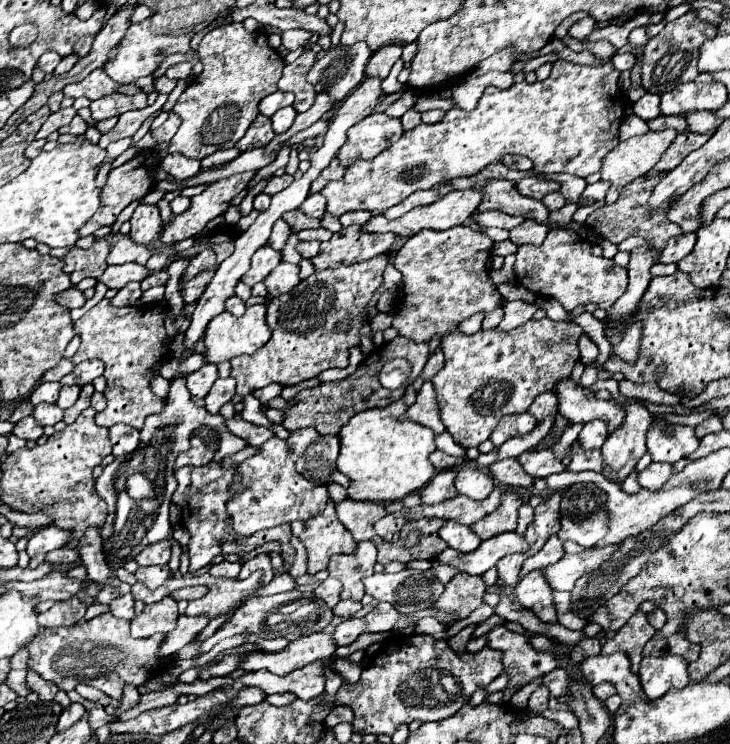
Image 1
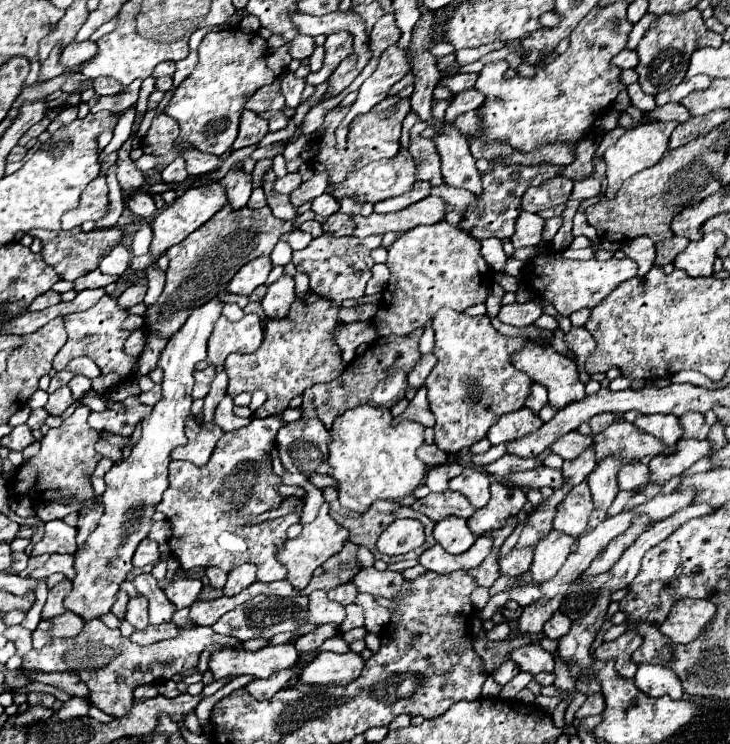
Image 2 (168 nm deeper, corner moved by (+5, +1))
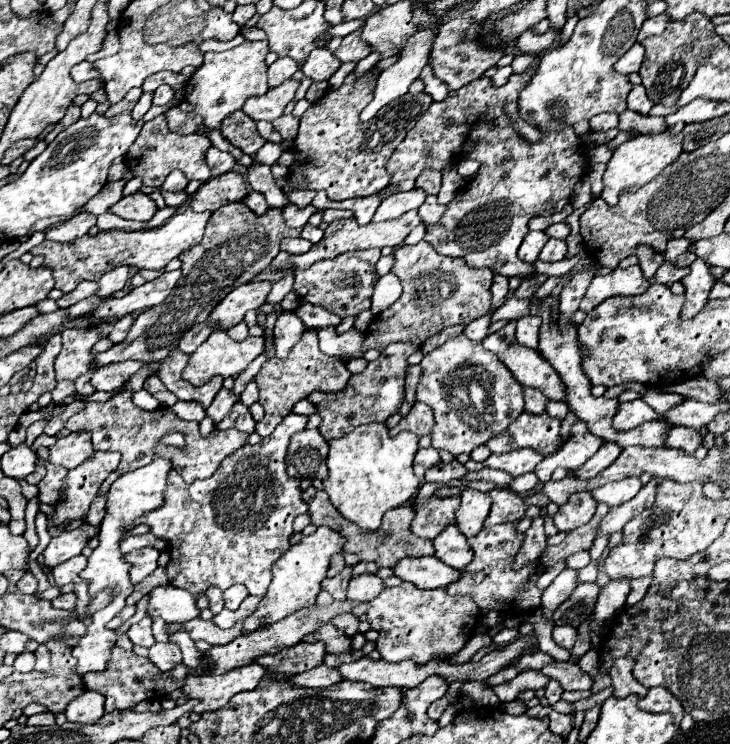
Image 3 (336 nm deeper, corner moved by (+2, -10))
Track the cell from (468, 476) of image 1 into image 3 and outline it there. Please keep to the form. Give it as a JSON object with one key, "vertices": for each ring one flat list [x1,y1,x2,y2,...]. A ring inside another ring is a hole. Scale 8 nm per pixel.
{"vertices":[[464,490,462,504,456,510,456,526,464,536,476,536,482,530,482,524,490,512,490,496,480,490]]}

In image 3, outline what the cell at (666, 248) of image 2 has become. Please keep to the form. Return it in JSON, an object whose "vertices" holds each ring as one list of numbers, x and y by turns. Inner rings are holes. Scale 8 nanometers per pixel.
{"vertices":[[664,262,658,272,654,274,654,280,664,286,672,286,674,282,680,282,684,276,688,276,688,268,672,268,672,264]]}

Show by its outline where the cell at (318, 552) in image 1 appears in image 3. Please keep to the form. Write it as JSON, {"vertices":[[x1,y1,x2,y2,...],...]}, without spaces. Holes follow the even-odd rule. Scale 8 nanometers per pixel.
{"vertices":[[320,526,314,534,304,536,298,544,290,546,288,552,284,552,284,556,280,556,280,560,274,564,274,580,266,592,266,596,262,598,258,610,248,616,244,620,244,628,242,632,254,632,256,628,276,622,300,608,308,608,316,602,316,596,320,592,320,582,326,578,326,570,330,564,330,556,340,552,344,546,344,536,340,536,338,532,334,532,328,526]]}

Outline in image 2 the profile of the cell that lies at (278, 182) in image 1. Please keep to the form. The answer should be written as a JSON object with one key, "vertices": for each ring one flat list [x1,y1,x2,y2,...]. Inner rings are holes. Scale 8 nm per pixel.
{"vertices":[[287,173,285,177,275,179,275,183,273,183,273,191,277,191,277,193,291,193,291,191,297,189,299,185,301,185,301,177,299,177,299,173]]}

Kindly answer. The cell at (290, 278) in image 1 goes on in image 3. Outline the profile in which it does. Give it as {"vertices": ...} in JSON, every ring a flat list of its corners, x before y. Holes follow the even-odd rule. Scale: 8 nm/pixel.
{"vertices":[[284,312,278,316,274,326,274,344,276,344,276,356,286,358,290,348,302,338,306,332,302,320,294,312]]}

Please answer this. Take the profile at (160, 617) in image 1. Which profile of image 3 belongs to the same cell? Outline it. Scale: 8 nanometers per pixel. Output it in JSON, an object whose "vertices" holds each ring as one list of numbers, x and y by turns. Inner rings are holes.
{"vertices":[[156,642,154,646,150,646,150,662,154,662,162,672,168,672,182,662,180,648,172,642,166,642,166,644]]}

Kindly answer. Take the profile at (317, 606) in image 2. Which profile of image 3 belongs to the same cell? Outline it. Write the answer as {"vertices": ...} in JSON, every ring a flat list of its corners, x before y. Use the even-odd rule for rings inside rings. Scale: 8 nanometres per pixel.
{"vertices":[[324,624,320,626,316,632,308,634,304,638,306,642,322,642,326,646,326,654,344,654,344,652,352,652,352,642,348,636,344,636,344,632,340,632,338,628,332,628,332,624]]}

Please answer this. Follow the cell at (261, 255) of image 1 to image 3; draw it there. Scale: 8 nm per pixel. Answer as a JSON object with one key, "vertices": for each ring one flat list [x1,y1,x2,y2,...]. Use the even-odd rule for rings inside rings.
{"vertices":[[244,284,234,288,220,304,216,304,206,324,218,326,218,330,226,332,228,328,242,322,248,310,258,310,264,304,270,288,272,284]]}

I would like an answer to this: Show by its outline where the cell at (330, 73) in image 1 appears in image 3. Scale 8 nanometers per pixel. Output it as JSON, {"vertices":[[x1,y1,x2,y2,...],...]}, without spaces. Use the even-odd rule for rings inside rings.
{"vertices":[[352,32,342,40,342,46,334,52,338,60,342,62,358,62,362,58,366,58,372,52,372,48,360,38,360,32]]}

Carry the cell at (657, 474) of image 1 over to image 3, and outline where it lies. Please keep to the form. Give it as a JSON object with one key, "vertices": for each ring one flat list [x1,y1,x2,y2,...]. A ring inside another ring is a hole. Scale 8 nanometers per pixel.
{"vertices":[[630,476,630,478,624,478,624,480,610,482,610,484,604,484,600,488,594,488,590,494,596,502,602,502,606,506,620,506,620,504,632,500,638,494,640,488,642,488,640,478]]}

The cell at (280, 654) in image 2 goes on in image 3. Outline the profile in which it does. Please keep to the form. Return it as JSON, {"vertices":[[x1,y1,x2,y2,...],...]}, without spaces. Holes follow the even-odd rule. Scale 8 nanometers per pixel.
{"vertices":[[248,664,242,668,234,668,226,674,190,674,184,680,182,694,190,700,198,700,200,704,194,706,194,712,202,714,208,710,218,710,228,704,228,700,244,690,254,690,262,676,268,674,266,668,258,664]]}

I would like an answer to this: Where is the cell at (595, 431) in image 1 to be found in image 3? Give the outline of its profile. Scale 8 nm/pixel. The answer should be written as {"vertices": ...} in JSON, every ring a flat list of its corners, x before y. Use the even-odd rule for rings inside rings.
{"vertices":[[644,400,622,402,618,414,614,416,614,426,616,426,616,430,630,430,630,428,636,428,644,422,658,420,658,418,660,416]]}

